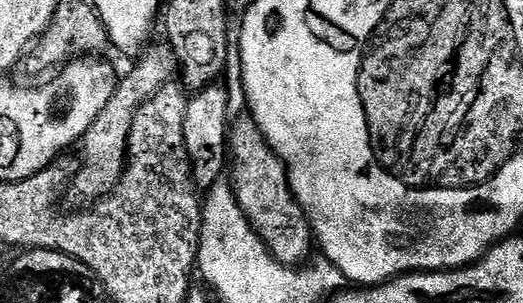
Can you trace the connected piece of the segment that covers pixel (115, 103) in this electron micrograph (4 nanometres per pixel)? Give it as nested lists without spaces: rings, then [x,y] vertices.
[[[160,41],[153,47],[138,60],[140,63],[127,76],[124,74],[120,78],[119,88],[113,93],[109,105],[105,105],[101,117],[93,121],[93,125],[81,140],[83,168],[76,175],[74,172],[73,187],[75,183],[75,191],[83,199],[98,201],[104,195],[112,194],[119,178],[123,176],[124,167],[127,166],[127,142],[131,137],[135,115],[166,83],[176,78],[179,61],[175,58],[170,43]]]

